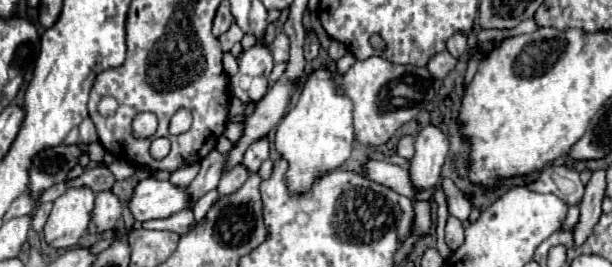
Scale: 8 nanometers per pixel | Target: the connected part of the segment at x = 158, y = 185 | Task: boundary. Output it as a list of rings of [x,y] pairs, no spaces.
[[[146,178],[134,188],[130,210],[138,222],[146,222],[168,218],[184,208],[192,208],[192,204],[194,200],[186,188],[180,188],[170,180]]]

